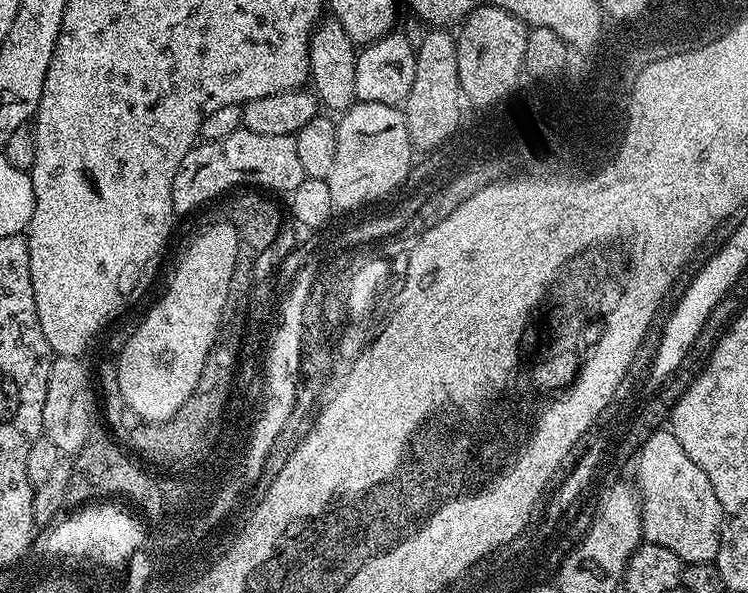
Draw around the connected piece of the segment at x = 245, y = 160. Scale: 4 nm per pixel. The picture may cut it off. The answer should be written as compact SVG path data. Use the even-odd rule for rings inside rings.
M241 130L230 134L227 138L218 138L218 142L206 140L197 143L196 147L190 149L186 154L186 158L182 158L182 162L174 174L172 210L177 217L184 216L187 212L194 211L199 204L204 204L207 200L212 200L215 196L222 195L227 188L236 188L239 184L257 184L255 187L260 190L269 188L272 192L291 194L298 186L298 182L302 182L305 179L302 162L298 158L295 135L275 137Z

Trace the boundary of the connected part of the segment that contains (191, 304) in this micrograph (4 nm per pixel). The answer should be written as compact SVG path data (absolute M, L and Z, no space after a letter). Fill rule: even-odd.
M232 222L226 224L212 224L209 228L204 228L192 241L188 244L188 249L184 252L184 257L180 260L180 265L176 268L176 273L172 276L172 281L168 284L168 289L160 296L160 301L149 310L144 316L144 321L141 319L136 325L136 332L130 336L127 349L118 356L119 380L124 383L124 391L120 393L121 401L128 401L128 408L133 417L139 418L141 421L149 424L160 425L164 421L172 419L178 410L182 410L183 404L193 394L195 387L198 386L198 378L201 377L202 368L205 365L208 348L213 345L214 339L220 332L220 319L222 318L223 306L226 305L227 292L234 286L234 270L235 262L238 258L238 234Z

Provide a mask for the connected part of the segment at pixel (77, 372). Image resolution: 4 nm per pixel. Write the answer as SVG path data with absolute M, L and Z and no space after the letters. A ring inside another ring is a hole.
M56 356L50 366L48 375L48 385L46 386L46 402L42 406L42 422L44 423L43 435L48 436L57 446L60 454L75 454L82 450L82 446L92 435L94 421L92 421L92 386L94 390L94 380L88 377L88 372L84 369L83 359L74 356Z

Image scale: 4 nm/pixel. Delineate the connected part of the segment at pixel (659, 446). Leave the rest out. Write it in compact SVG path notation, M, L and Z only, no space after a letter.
M655 430L646 438L635 457L634 484L640 497L643 539L647 543L666 546L666 550L689 564L715 561L726 513L714 495L710 478L690 462L690 454L682 450L682 442L672 431Z

